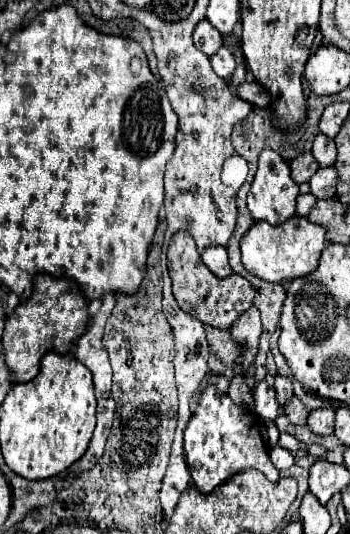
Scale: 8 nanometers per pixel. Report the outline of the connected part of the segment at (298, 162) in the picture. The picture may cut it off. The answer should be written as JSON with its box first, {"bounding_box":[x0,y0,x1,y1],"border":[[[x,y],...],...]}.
{"bounding_box":[289,153,319,183],"border":[[[311,153],[299,155],[295,161],[289,163],[289,167],[291,167],[291,179],[295,183],[307,183],[315,175],[315,171],[319,169],[319,165]]]}

